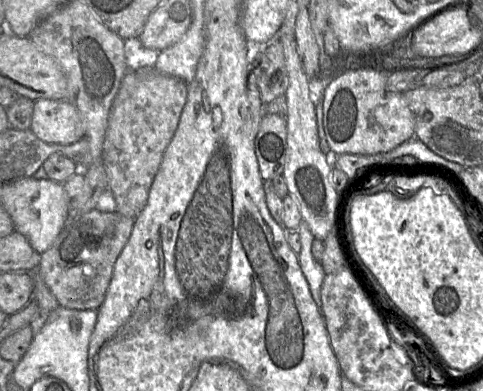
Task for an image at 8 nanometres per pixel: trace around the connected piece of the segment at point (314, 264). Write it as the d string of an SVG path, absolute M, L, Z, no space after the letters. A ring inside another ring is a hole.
M302 221L299 225L298 232L301 240L299 264L308 282L312 298L318 308L321 308L321 286L325 277L325 272L321 263L317 262L312 255L314 235L305 221Z

